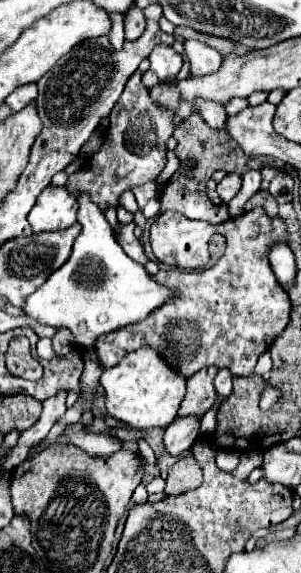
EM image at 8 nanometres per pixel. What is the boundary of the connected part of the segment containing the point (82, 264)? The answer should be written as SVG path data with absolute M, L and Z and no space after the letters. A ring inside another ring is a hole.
M79 197L77 201L77 221L81 225L81 233L73 243L71 257L65 265L53 271L35 293L27 297L21 315L39 321L41 325L65 327L75 335L75 341L81 347L91 349L95 347L97 337L143 321L149 313L153 313L167 301L173 301L177 297L177 291L157 283L141 263L133 261L123 251L103 211L97 209L97 205L89 201L89 197Z

